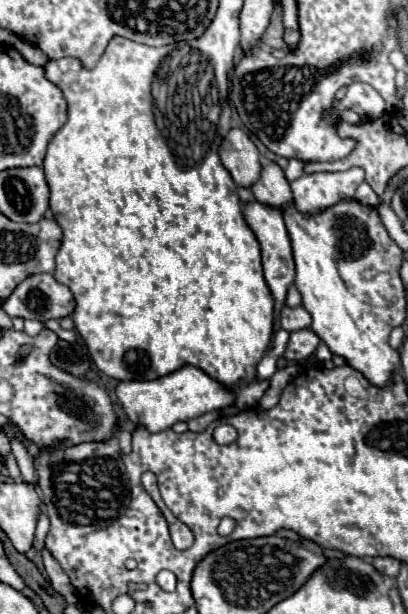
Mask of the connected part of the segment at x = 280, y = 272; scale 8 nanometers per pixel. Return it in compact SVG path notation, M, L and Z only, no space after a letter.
M257 201L253 203L247 203L243 207L243 215L245 215L245 221L247 225L253 229L259 245L261 245L261 257L263 257L263 273L265 273L265 281L271 289L271 295L274 299L274 308L276 318L274 321L274 330L279 328L280 311L285 304L287 289L289 285L293 283L295 279L295 263L293 263L293 257L291 257L291 241L287 237L287 229L285 229L285 223L283 223L283 215L279 209L275 207L267 207L267 205L261 205Z

